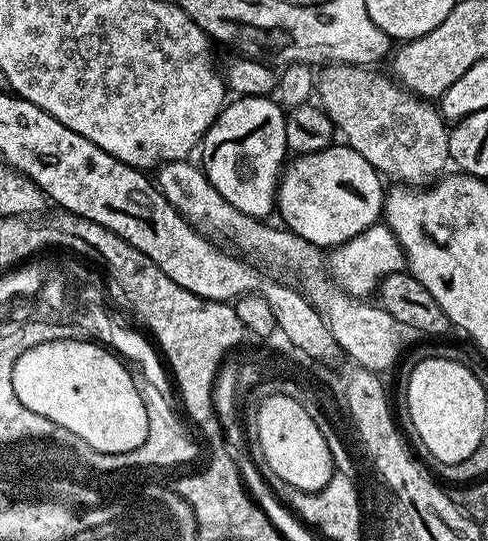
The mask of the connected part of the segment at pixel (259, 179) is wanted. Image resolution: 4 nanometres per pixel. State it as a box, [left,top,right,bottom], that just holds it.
[200,96,288,220]

